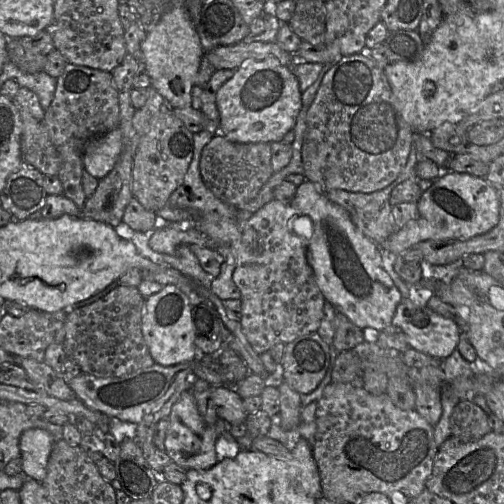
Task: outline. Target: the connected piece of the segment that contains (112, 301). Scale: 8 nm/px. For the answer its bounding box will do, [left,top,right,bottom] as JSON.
[63,285,153,378]

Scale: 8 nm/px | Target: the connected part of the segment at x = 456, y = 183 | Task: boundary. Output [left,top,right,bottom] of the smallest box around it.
[386,171,500,255]

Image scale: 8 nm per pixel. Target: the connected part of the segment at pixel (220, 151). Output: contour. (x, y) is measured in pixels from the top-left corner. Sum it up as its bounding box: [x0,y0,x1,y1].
[199,132,273,207]

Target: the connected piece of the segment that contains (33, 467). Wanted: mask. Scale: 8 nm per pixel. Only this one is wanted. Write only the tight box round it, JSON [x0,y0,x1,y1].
[19,428,53,482]

